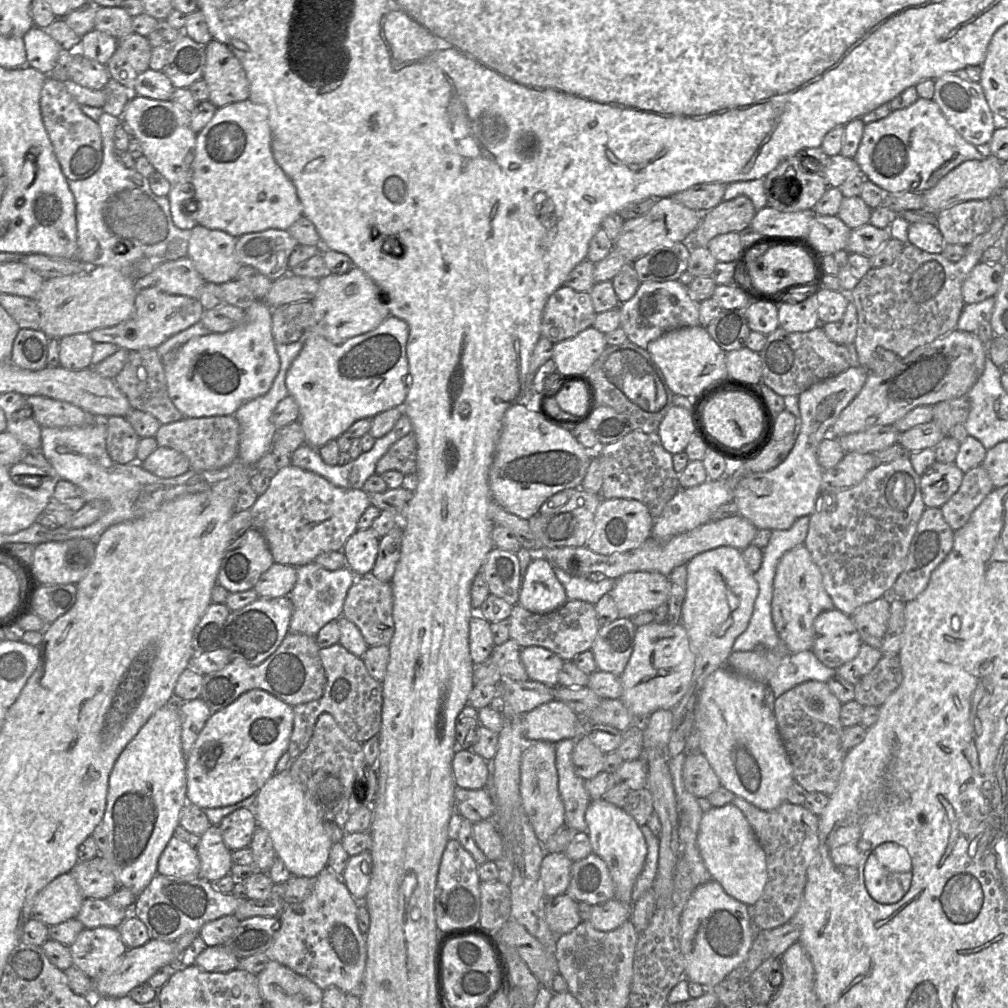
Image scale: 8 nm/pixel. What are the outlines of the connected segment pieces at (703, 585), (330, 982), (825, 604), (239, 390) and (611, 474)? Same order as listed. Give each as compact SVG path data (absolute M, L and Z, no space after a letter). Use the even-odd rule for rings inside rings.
M722 546L693 557L687 566L686 596L682 605L683 624L695 656L695 666L690 686L674 707L672 729L667 745L667 756L687 753L687 742L694 728L694 714L699 692L704 680L724 666L732 646L747 628L758 595L758 584L742 556L734 547Z
M326 866L316 876L309 897L286 906L278 920L274 942L264 952L270 960L305 976L322 990L336 986L347 994L361 986L366 965L365 934L358 927L356 900L340 876Z
M804 543L787 551L777 565L772 599L772 620L786 651L811 651L815 618L833 608L832 599L823 586L821 572Z
M256 300L245 309L243 324L225 333L210 333L188 340L178 348L175 359L164 365L169 398L184 417L234 416L244 403L270 390L280 369L271 331L272 310L264 301Z
M632 430L614 443L599 446L594 452L601 463L602 499L635 499L643 503L653 518L657 518L665 505L680 489L679 474L674 470L672 456L662 445L657 432Z

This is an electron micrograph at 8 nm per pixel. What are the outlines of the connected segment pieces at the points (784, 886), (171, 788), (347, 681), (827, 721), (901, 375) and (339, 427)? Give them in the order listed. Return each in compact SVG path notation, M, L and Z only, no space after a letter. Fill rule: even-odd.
M736 796L732 802L748 820L766 855L768 879L758 901L750 908L752 925L757 931L772 930L791 920L804 894L807 869L819 847L818 816L803 807L784 802L774 810L760 810Z
M168 702L156 710L147 722L140 728L138 733L134 738L127 744L124 750L120 753L119 757L116 759L112 770L109 775L108 781L108 793L106 800L106 808L102 818L101 824L104 825L104 829L107 834L107 844L100 854L107 860L110 868L114 874L118 887L126 887L130 889L136 896L138 896L144 888L149 884L151 879L157 873L157 863L158 859L166 847L168 841L174 835L175 828L179 825L180 813L187 803L186 797L186 760L182 751L181 743L181 715L179 711L179 705L175 703Z
M338 643L327 648L320 648L318 654L325 673L325 687L323 694L319 699L293 707L293 728L287 749L287 752L292 760L296 759L307 748L315 723L318 717L323 713L330 714L338 726L351 739L361 744L373 736L378 736L380 731L382 712L382 684L369 675L362 657L355 656Z
M803 682L775 700L778 732L793 767L794 780L808 793L832 794L837 788L846 753L842 746L842 703L826 682Z
M957 329L919 346L883 373L869 373L860 392L831 427L830 435L839 438L874 426L893 425L916 407L965 396L982 375L986 357L987 345L975 333Z
M389 314L375 329L340 345L309 335L286 374L286 387L299 407L305 444L319 449L336 440L357 420L373 418L394 407L402 409L408 391L407 322Z

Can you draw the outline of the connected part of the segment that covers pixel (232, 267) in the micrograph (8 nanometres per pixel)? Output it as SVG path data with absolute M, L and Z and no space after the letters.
M197 224L191 229L187 257L206 282L220 285L234 280L242 266L235 253L236 240L224 231Z

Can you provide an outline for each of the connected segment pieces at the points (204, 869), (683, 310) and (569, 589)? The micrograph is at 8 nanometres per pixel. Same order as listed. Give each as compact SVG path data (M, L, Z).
M210 825L200 836L196 851L199 858L199 877L216 882L230 875L232 851L224 844L218 825Z
M678 279L665 282L640 282L634 296L624 303L619 303L620 327L628 340L646 349L649 342L659 338L667 331L700 325L700 303L694 301L688 293L687 286Z
M554 567L558 581L563 585L568 600L582 600L595 605L606 593L609 593L614 580L604 578L598 582L590 581L586 576L574 577L559 567Z

